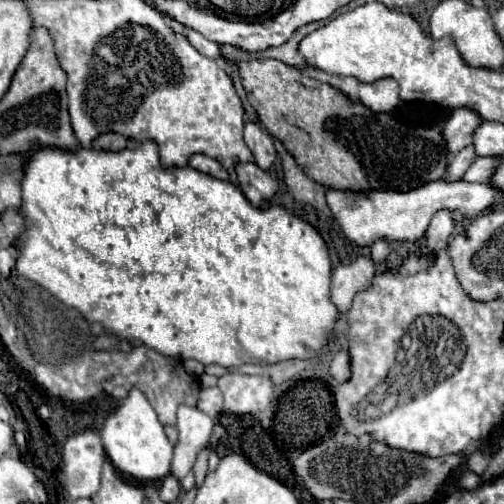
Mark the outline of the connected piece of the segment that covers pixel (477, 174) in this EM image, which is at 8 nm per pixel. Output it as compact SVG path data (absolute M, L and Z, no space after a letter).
M479 157L475 159L475 163L467 169L467 173L463 175L463 181L477 181L477 183L485 183L489 179L489 175L495 171L497 163L501 157Z

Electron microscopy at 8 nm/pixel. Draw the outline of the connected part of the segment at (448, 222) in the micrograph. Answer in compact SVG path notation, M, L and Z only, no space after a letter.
M439 211L431 219L431 225L427 229L427 249L431 253L443 251L449 245L449 237L453 233L453 219L449 211Z

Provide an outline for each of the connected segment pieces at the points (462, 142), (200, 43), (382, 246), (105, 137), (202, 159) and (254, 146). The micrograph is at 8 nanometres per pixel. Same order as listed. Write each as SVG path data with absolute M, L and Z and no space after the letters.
M459 107L453 111L453 115L443 125L443 137L447 141L447 149L451 153L465 149L473 143L475 129L483 123L483 117L479 117L469 107Z
M183 29L183 35L185 35L185 39L187 39L201 55L205 55L205 57L219 57L219 55L221 55L219 45L213 43L213 41L209 41L209 39L205 39L201 33L197 33L197 31L193 31L193 29Z
M375 241L373 247L371 247L371 259L377 261L377 263L381 263L381 261L385 261L389 257L389 251L391 249L389 249L387 241Z
M101 133L99 137L95 137L93 141L93 147L95 149L125 149L127 147L127 139L119 133Z
M193 155L189 159L189 167L197 169L201 173L207 173L207 175L211 175L215 179L229 179L229 173L221 167L221 163L211 159L211 157L207 157L207 155Z
M251 121L245 123L245 145L251 149L251 153L255 155L255 163L261 169L269 169L273 165L277 157L273 137L257 123L251 123Z

